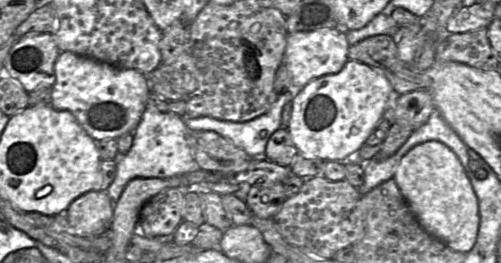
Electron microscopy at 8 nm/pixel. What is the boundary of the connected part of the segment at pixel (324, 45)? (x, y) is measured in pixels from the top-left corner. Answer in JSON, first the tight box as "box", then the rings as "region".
{"box":[283,29,349,92],"region":[[[320,29],[287,33],[283,62],[291,74],[291,91],[300,92],[314,79],[339,73],[349,60],[349,47],[345,30]]]}

